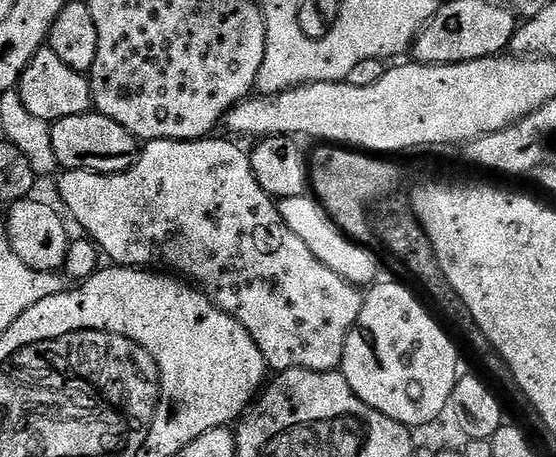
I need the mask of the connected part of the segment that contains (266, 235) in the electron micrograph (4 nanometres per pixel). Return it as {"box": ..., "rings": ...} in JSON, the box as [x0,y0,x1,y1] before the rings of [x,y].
{"box":[58,138,363,372],"rings":[[[218,138],[149,140],[139,150],[138,158],[127,171],[115,175],[101,175],[91,171],[62,171],[58,179],[58,195],[62,198],[63,205],[70,210],[69,218],[74,218],[87,231],[83,232],[93,240],[94,246],[105,258],[106,255],[110,258],[107,260],[111,264],[139,269],[165,269],[167,272],[177,273],[196,285],[225,315],[231,315],[236,321],[240,321],[240,325],[248,329],[252,341],[256,341],[260,353],[264,353],[264,361],[271,372],[290,371],[293,367],[309,371],[339,370],[344,357],[346,338],[354,327],[354,322],[360,317],[363,292],[344,281],[344,277],[332,273],[332,269],[328,269],[324,261],[316,261],[316,257],[312,257],[308,245],[304,245],[304,241],[300,241],[300,237],[296,237],[296,233],[292,233],[292,229],[288,229],[288,225],[280,217],[277,202],[271,199],[268,193],[264,193],[264,189],[260,189],[260,181],[256,181],[256,173],[252,173],[249,154],[245,150],[242,152],[236,144],[229,143],[234,142],[229,138]]]}

